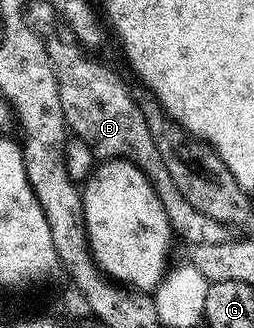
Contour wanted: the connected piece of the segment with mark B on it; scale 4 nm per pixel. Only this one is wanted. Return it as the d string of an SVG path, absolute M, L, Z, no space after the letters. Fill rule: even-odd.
M74 39L67 41L47 41L47 50L51 56L51 66L59 80L61 91L61 111L67 120L68 130L74 136L85 139L95 152L96 158L103 161L131 161L153 183L161 203L165 207L165 215L169 215L172 234L176 238L184 237L188 246L217 243L224 236L224 226L217 219L197 211L193 203L181 195L177 183L169 175L163 162L161 151L149 133L149 123L143 114L140 102L131 94L131 89L110 69L97 61L80 42Z

